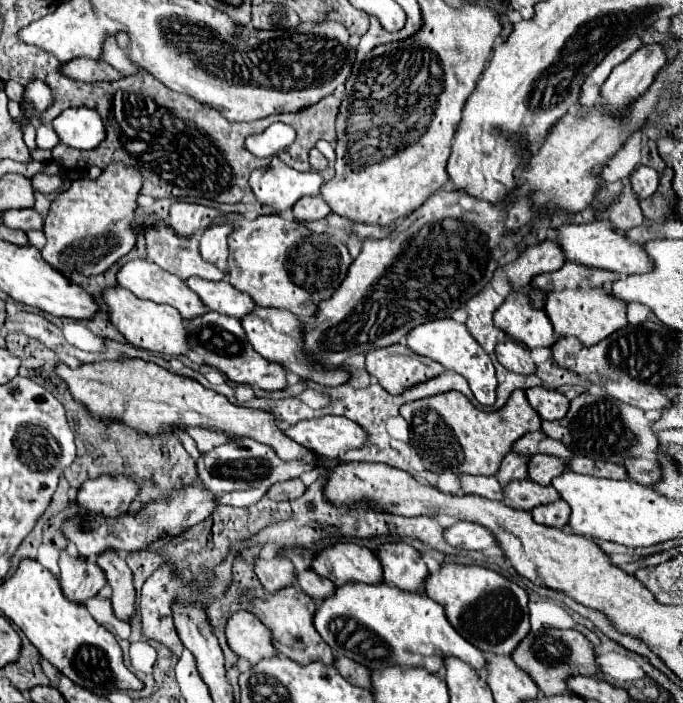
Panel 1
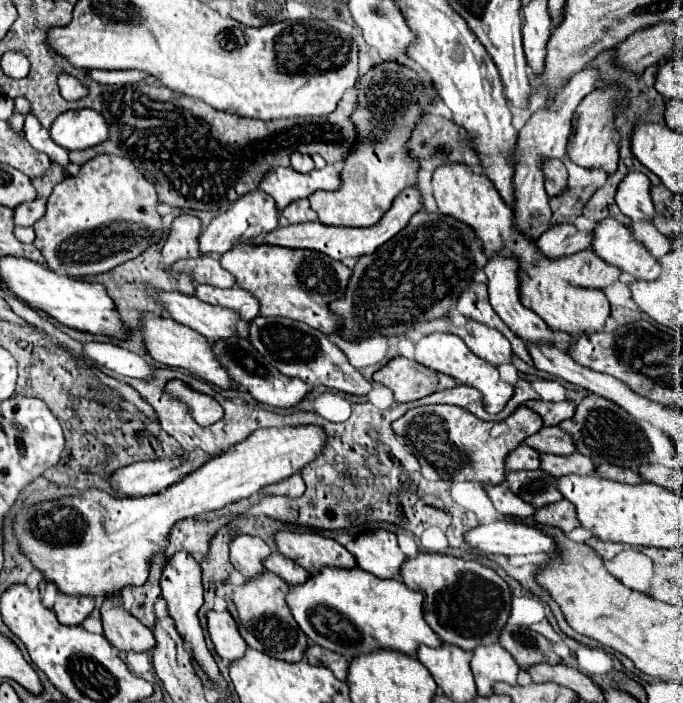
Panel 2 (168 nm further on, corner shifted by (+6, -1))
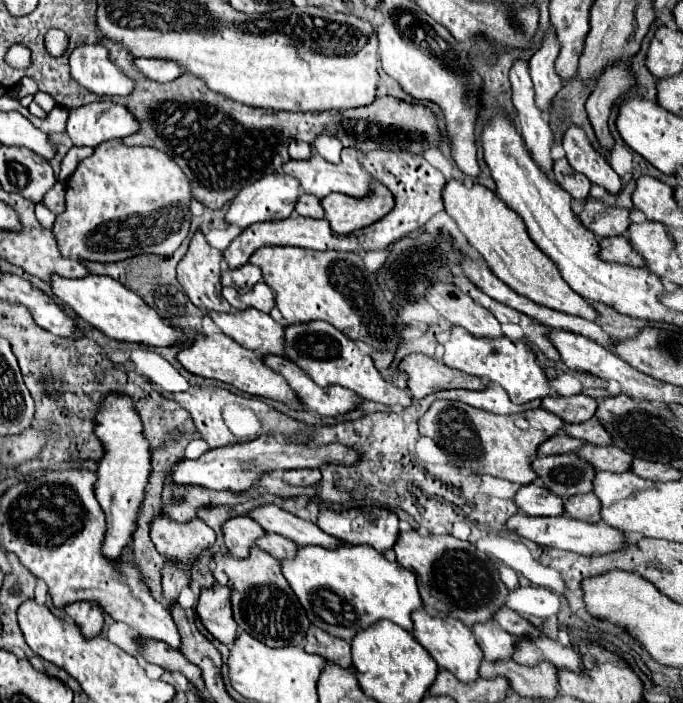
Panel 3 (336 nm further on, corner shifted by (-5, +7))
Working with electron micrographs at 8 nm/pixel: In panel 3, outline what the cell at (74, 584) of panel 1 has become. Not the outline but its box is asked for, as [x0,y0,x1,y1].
[65,602,103,638]

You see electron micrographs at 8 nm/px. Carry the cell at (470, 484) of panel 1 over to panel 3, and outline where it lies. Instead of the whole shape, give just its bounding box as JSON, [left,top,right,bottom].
[515,484,565,516]

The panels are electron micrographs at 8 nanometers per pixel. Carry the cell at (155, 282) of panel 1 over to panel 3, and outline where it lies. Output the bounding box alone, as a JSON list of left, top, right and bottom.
[209,310,287,356]

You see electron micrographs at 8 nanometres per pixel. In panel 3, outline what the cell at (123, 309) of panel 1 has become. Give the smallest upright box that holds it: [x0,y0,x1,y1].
[179,334,299,404]

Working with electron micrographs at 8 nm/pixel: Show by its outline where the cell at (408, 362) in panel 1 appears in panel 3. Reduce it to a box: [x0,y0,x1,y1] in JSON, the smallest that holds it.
[399,354,485,400]

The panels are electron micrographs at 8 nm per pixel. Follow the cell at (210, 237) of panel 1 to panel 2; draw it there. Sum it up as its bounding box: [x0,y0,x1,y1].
[198,190,278,254]

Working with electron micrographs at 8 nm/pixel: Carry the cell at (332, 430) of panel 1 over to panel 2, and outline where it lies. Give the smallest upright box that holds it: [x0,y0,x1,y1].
[14,424,328,598]

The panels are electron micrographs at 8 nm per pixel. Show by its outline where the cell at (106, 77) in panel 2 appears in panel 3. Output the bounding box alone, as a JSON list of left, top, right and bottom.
[137,58,185,82]

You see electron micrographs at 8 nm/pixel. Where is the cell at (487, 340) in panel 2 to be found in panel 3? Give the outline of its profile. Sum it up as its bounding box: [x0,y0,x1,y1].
[425,282,503,338]

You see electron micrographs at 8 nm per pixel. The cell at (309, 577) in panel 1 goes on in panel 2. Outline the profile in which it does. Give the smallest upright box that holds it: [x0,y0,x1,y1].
[264,552,310,586]

